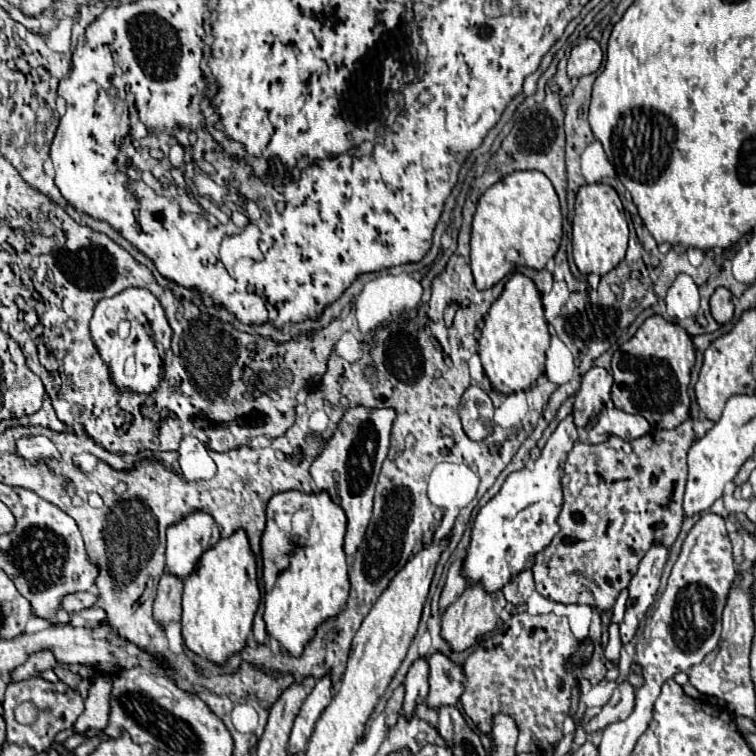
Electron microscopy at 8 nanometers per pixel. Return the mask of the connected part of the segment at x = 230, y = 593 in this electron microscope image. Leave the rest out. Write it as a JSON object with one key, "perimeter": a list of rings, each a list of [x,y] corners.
{"perimeter":[[[244,530],[226,540],[218,540],[210,552],[204,552],[196,570],[184,582],[182,594],[182,638],[190,652],[224,666],[230,656],[240,654],[252,632],[252,620],[258,610],[260,590],[256,580],[256,562]]]}

